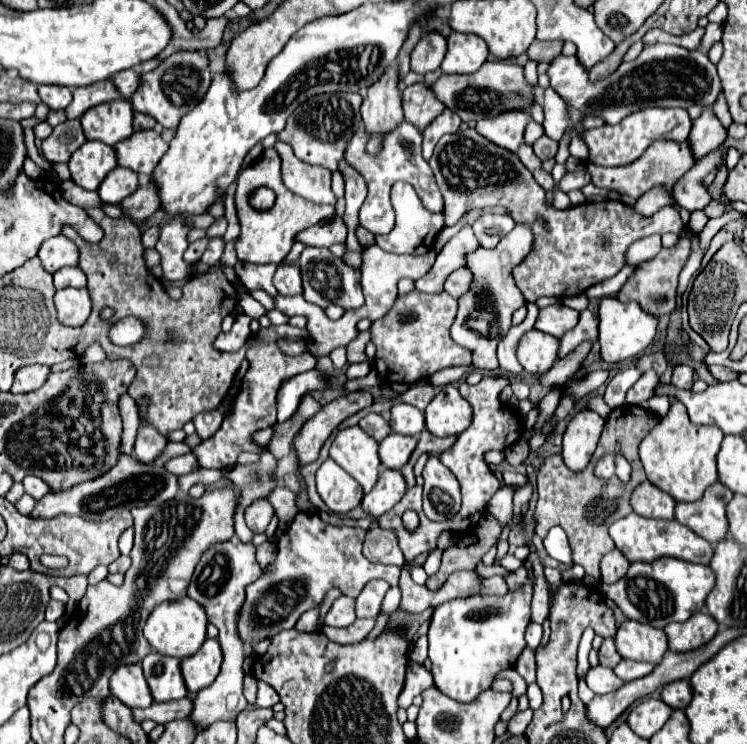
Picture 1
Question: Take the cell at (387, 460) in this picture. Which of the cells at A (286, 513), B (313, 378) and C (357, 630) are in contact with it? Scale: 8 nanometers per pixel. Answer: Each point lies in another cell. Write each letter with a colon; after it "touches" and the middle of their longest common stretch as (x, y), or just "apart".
A: apart
B: apart
C: apart

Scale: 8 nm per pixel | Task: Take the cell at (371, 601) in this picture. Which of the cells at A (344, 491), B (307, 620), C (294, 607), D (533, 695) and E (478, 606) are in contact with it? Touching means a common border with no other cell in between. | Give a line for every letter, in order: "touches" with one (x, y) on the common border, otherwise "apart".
A: apart
B: apart
C: touches (370, 581)
D: apart
E: apart

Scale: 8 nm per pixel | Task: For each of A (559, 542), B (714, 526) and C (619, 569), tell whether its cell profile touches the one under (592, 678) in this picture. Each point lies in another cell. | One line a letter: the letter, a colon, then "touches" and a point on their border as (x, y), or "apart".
A: apart
B: apart
C: apart

